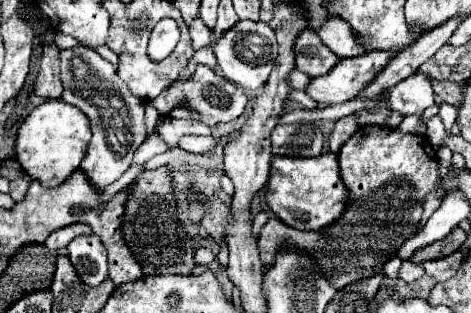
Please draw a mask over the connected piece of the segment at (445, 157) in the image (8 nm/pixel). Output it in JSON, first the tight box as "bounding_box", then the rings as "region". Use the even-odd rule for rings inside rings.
{"bounding_box":[437,146,452,179],"region":[[[443,146],[438,151],[437,158],[439,159],[439,162],[441,163],[440,175],[441,175],[441,179],[443,179],[445,175],[447,174],[449,166],[452,163],[452,152],[448,147]]]}

